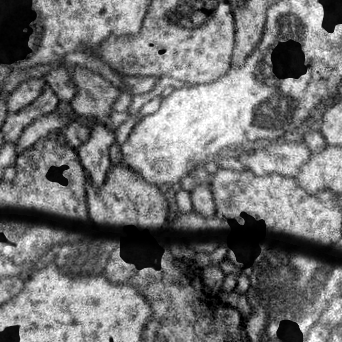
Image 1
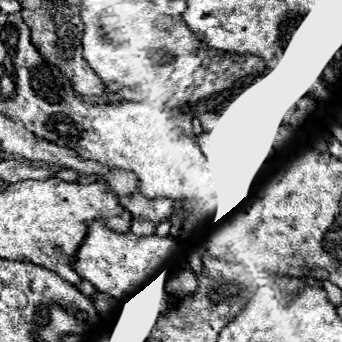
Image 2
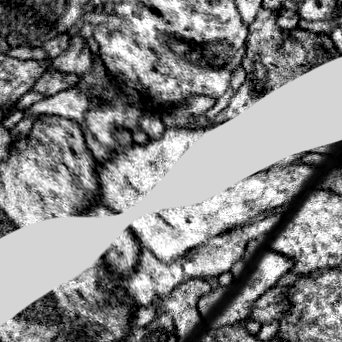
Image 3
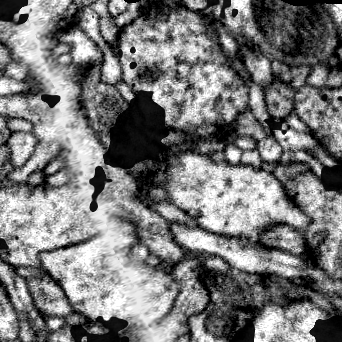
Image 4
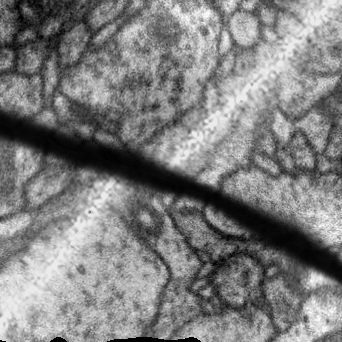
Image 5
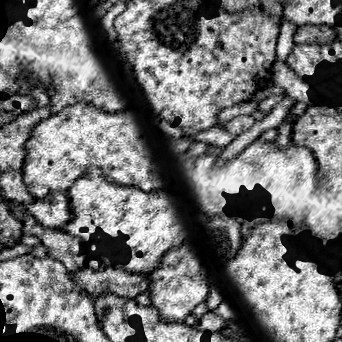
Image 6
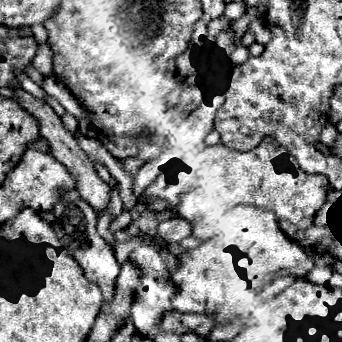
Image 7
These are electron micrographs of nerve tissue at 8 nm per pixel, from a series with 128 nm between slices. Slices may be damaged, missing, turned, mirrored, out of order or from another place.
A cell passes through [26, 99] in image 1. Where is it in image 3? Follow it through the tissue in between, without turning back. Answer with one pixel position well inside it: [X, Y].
[78, 60]

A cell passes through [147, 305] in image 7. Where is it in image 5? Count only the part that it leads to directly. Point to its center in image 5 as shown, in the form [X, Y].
[239, 279]

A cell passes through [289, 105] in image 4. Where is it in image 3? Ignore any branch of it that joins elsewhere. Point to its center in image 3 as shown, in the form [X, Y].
[53, 82]

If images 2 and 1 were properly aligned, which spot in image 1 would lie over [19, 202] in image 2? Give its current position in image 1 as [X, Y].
[299, 202]

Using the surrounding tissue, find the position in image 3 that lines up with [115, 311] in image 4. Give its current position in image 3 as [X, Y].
[233, 317]

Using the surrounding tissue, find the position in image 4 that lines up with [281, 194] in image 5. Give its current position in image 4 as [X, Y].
[62, 201]

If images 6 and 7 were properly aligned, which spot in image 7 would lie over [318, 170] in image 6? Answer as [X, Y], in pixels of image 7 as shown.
[12, 168]

